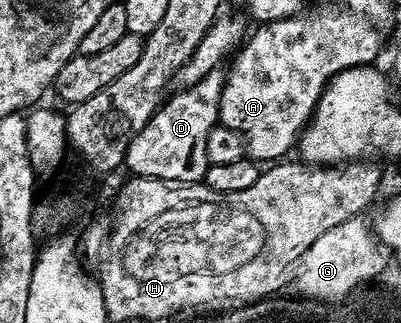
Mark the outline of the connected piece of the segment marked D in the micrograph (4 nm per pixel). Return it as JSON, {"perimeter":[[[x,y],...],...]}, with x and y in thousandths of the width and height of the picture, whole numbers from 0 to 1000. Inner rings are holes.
{"perimeter":[[[529,214],[481,263],[444,272],[444,288],[394,337],[392,353],[327,430],[312,471],[309,520],[334,548],[382,548],[424,567],[491,567],[521,526],[516,418],[546,381],[541,334],[561,266],[561,226]]]}

